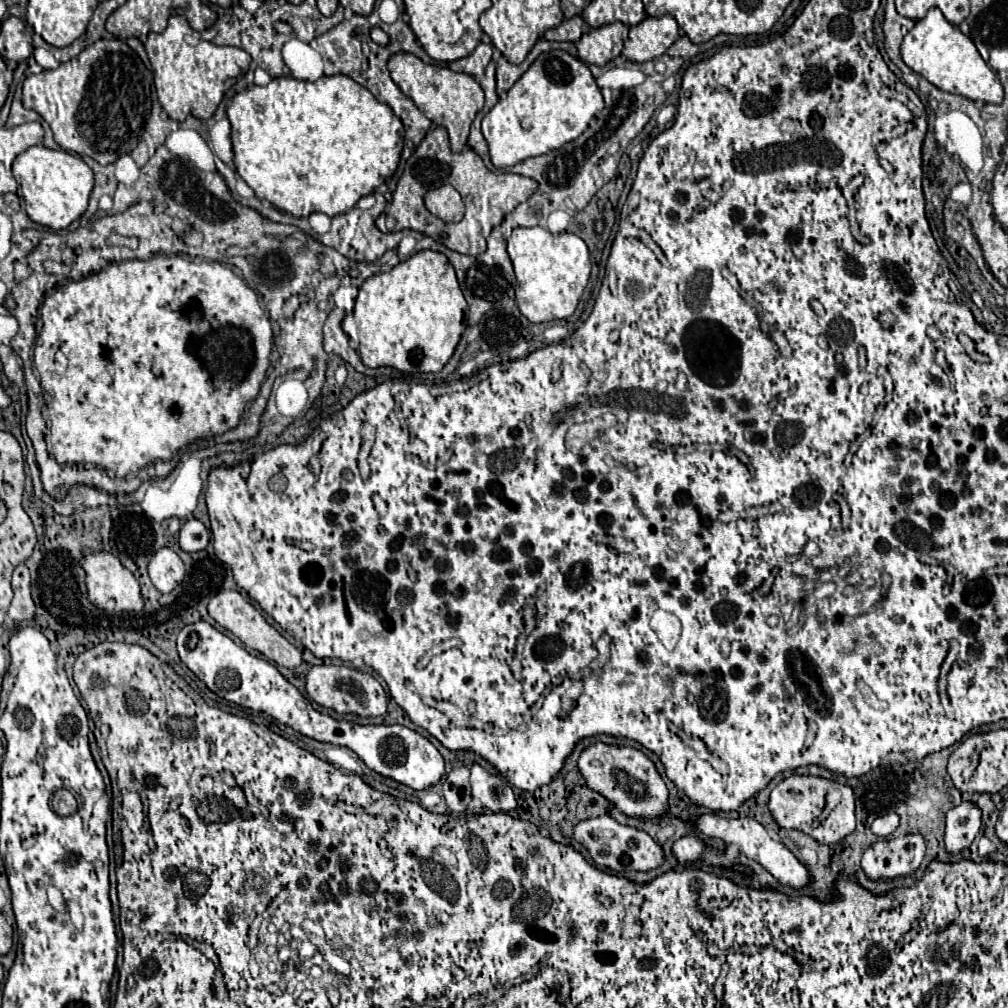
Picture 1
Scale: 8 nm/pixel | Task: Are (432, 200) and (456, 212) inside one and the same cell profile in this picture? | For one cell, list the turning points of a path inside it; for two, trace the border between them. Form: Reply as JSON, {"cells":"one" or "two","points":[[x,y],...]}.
{"cells":"one","points":[[443,209]]}

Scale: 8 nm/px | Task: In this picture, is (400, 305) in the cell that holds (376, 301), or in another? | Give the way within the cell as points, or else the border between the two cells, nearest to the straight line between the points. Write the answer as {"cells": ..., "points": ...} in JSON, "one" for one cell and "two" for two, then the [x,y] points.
{"cells":"one","points":[[390,310]]}

